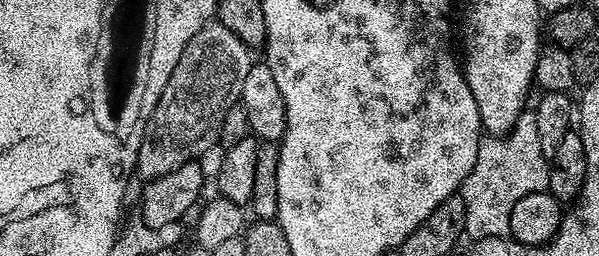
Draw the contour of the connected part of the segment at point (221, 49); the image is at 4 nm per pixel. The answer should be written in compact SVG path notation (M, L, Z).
M218 22L204 25L182 50L182 58L174 66L170 74L170 82L166 82L166 90L162 90L162 98L158 98L158 106L150 114L150 118L143 125L144 137L140 140L140 149L134 152L134 168L140 172L141 181L147 182L158 178L162 174L170 174L170 170L178 170L183 164L199 161L212 147L220 144L222 122L226 122L226 114L237 107L242 94L242 81L246 74L250 74L250 66L254 63L253 53L238 38L238 34L230 34L226 26Z

